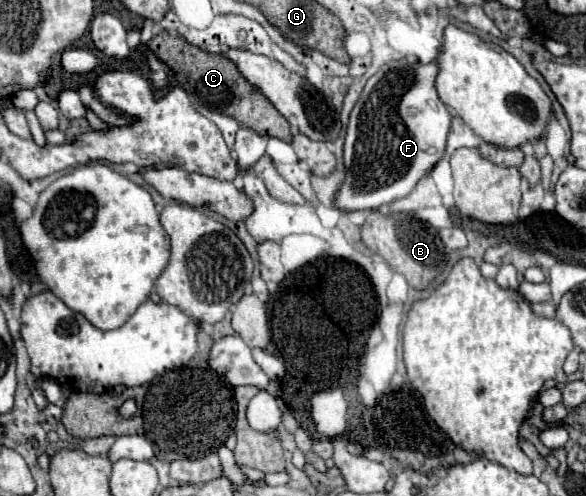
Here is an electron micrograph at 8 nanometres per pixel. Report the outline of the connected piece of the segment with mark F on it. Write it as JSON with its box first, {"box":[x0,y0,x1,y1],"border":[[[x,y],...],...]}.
{"box":[336,60,452,210],"border":[[[392,60],[368,78],[360,100],[350,112],[346,130],[346,178],[340,194],[336,194],[340,210],[372,210],[404,198],[442,158],[452,116],[436,94],[436,72],[436,62],[408,64]]]}

